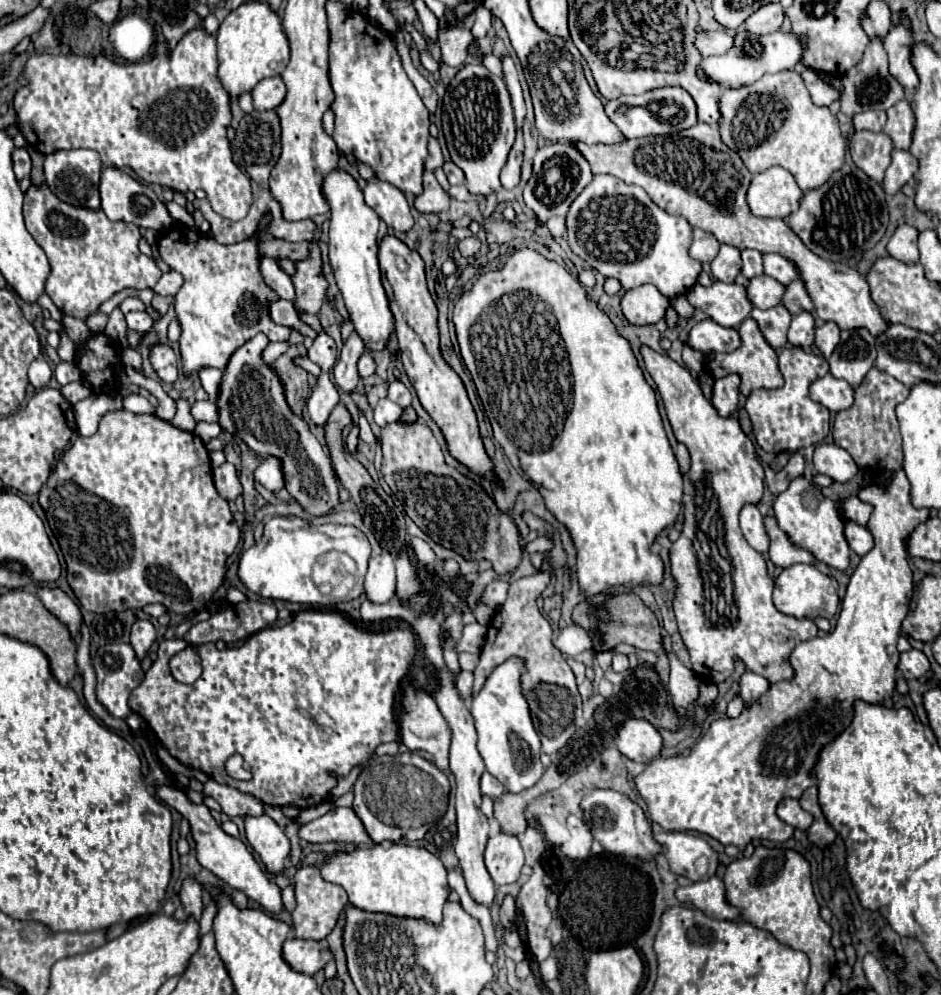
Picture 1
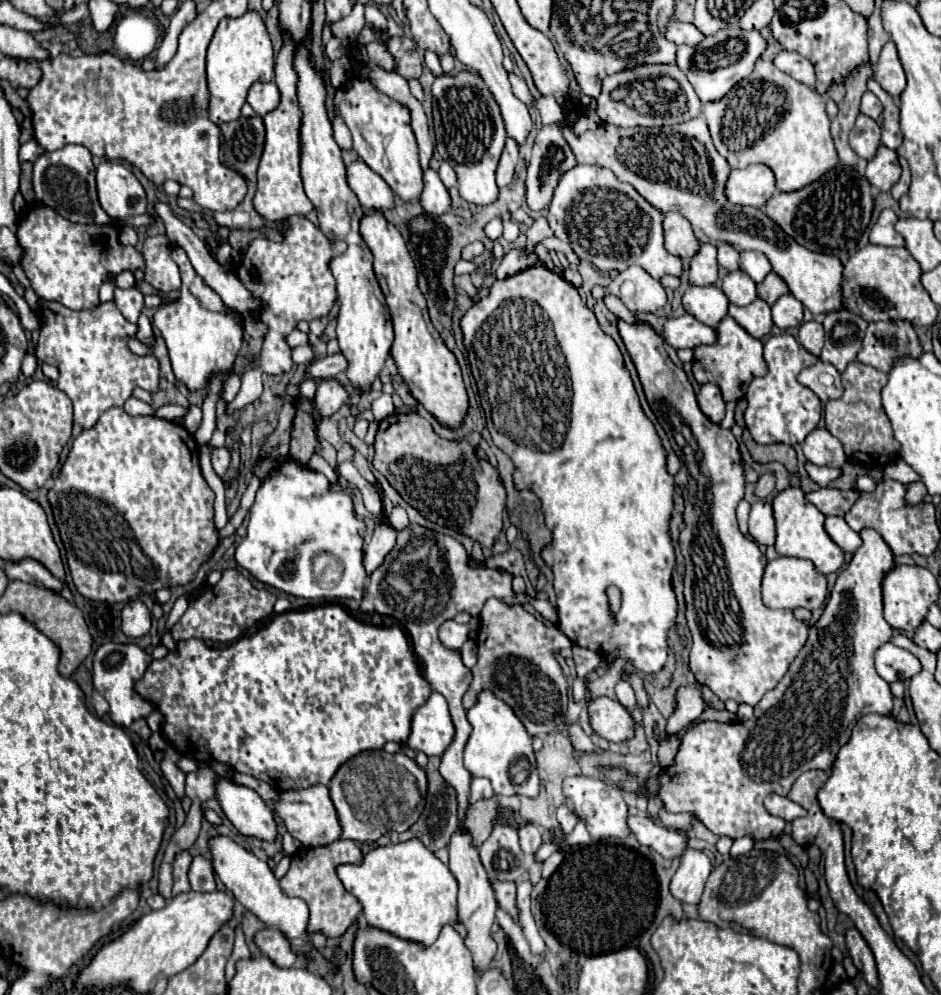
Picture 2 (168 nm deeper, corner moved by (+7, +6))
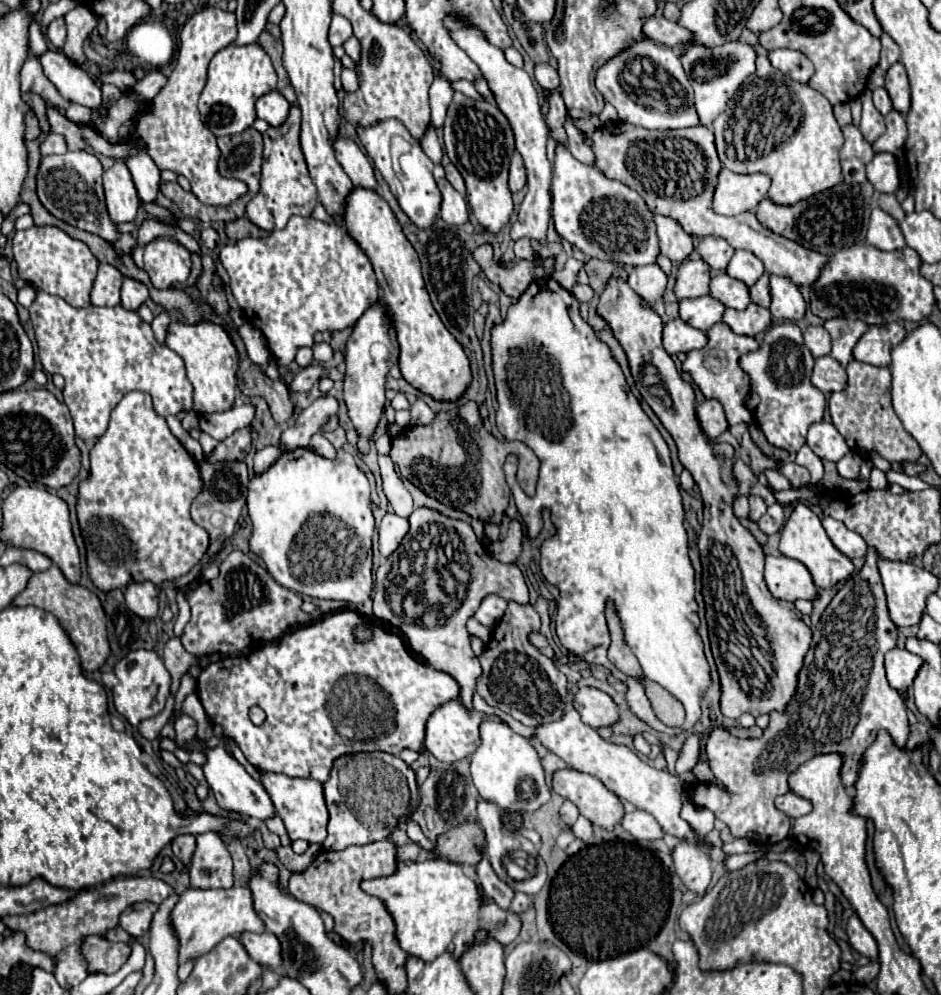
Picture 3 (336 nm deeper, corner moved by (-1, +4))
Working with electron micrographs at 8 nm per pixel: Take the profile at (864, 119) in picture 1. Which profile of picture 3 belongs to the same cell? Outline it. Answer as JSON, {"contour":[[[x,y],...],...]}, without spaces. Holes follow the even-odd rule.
{"contour":[[[880,87],[880,89],[874,91],[874,107],[876,107],[882,115],[886,115],[886,113],[892,109],[892,101],[890,101],[890,97],[888,97],[888,93],[886,93],[884,87]]]}

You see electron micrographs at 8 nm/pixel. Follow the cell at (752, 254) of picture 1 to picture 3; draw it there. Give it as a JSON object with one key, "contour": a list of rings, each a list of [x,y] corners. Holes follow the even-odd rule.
{"contour":[[[704,237],[700,239],[700,245],[698,245],[700,257],[714,271],[724,271],[724,267],[728,267],[728,259],[732,259],[732,251],[734,249],[720,237]]]}

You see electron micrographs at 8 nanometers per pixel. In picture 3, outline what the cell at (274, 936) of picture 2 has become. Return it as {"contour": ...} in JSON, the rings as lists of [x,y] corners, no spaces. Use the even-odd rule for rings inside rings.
{"contour":[[[264,931],[260,935],[242,933],[240,941],[246,947],[248,955],[256,963],[268,965],[268,967],[280,967],[282,965],[282,951],[280,951],[280,941],[276,939],[276,935],[272,935],[268,931]]]}

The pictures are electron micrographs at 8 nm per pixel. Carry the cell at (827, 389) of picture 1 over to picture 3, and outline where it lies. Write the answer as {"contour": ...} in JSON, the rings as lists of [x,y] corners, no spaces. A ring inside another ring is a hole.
{"contour":[[[830,355],[816,359],[814,371],[812,371],[812,385],[818,387],[822,393],[834,393],[842,391],[846,387],[846,371],[836,359]]]}

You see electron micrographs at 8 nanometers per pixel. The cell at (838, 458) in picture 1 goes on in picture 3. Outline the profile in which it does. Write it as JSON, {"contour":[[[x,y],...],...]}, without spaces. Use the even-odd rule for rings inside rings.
{"contour":[[[830,421],[814,423],[808,429],[808,447],[826,461],[838,463],[846,453],[850,453],[850,447],[846,445],[844,437],[838,433],[838,429]]]}

